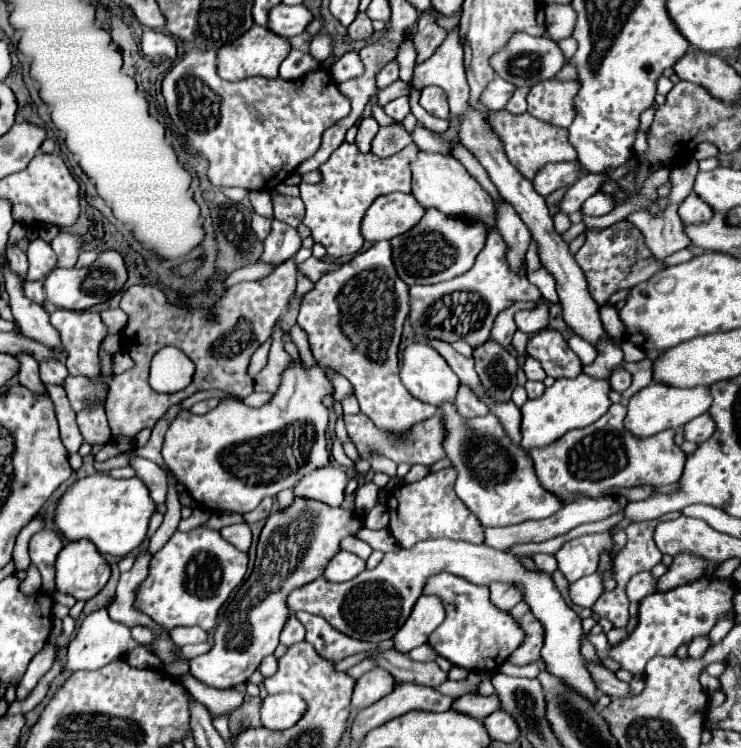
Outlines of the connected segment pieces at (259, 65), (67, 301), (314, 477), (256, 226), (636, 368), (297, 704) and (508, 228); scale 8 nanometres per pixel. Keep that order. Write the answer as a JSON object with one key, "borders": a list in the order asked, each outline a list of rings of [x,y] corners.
{"borders":[[[[254,24],[238,40],[234,40],[232,44],[218,50],[218,74],[228,82],[238,82],[238,80],[244,80],[244,78],[250,78],[250,76],[276,78],[278,68],[280,68],[282,60],[288,56],[288,52],[290,52],[288,40],[284,40],[282,36],[276,36],[266,26]]],[[[108,250],[102,252],[94,264],[86,266],[86,268],[56,268],[52,274],[48,274],[44,278],[44,292],[46,292],[46,302],[58,306],[58,308],[66,308],[66,310],[88,310],[94,304],[100,304],[104,300],[108,300],[110,296],[114,296],[116,292],[122,290],[126,282],[126,268],[124,268],[124,260],[118,252]]],[[[324,466],[304,476],[294,486],[294,496],[304,496],[308,500],[320,500],[328,506],[340,506],[344,500],[344,488],[346,488],[344,470]]],[[[254,214],[254,216],[252,216],[252,230],[256,232],[256,236],[258,236],[260,240],[264,240],[264,238],[268,236],[270,224],[272,224],[272,222],[270,222],[268,218],[260,216],[260,214]]],[[[644,358],[640,362],[624,362],[622,366],[624,366],[624,370],[628,370],[632,374],[632,386],[622,394],[624,400],[628,400],[632,394],[636,394],[638,390],[642,390],[644,386],[648,386],[654,380],[654,364],[648,358]]],[[[298,694],[266,696],[260,706],[260,722],[270,730],[286,730],[294,726],[306,710],[306,702]]],[[[496,202],[496,230],[504,236],[504,242],[508,244],[506,260],[512,268],[512,272],[524,270],[524,252],[530,246],[530,230],[520,220],[520,216],[514,212],[512,206],[506,202]]]]}

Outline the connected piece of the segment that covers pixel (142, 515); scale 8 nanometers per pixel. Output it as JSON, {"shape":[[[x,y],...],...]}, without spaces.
{"shape":[[[94,474],[78,478],[66,488],[54,510],[54,526],[68,542],[90,540],[100,554],[126,556],[142,544],[154,510],[156,504],[152,502],[148,488],[140,484],[138,478],[116,480],[108,474]]]}

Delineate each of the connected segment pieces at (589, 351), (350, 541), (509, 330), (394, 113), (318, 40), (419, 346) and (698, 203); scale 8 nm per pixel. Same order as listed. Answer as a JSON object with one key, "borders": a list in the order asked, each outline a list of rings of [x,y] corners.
{"borders":[[[[572,336],[572,338],[568,340],[568,344],[570,344],[570,348],[576,352],[576,356],[582,360],[584,366],[588,366],[588,364],[594,362],[594,358],[596,358],[596,350],[592,348],[590,342],[586,342],[586,340],[580,338],[580,336]]],[[[354,536],[344,538],[344,540],[340,542],[340,550],[348,550],[348,552],[352,552],[352,554],[360,556],[362,560],[368,560],[368,556],[372,554],[370,544],[368,544],[368,542],[364,542],[364,540],[360,540],[360,538],[354,538]]],[[[516,302],[516,304],[512,304],[512,308],[506,308],[504,312],[498,314],[498,318],[496,318],[496,322],[494,322],[494,328],[492,328],[492,334],[490,334],[490,336],[492,336],[496,342],[500,342],[502,346],[506,346],[512,354],[516,354],[516,352],[512,350],[512,346],[510,346],[512,336],[514,336],[514,332],[516,332],[514,314],[520,312],[520,310],[532,310],[532,308],[536,308],[536,306],[538,306],[536,302]]],[[[400,96],[400,98],[392,100],[390,104],[384,106],[384,112],[386,112],[392,120],[402,122],[404,116],[410,112],[410,98],[408,98],[408,96]]],[[[316,34],[314,40],[310,42],[310,54],[312,54],[318,62],[324,62],[324,60],[332,54],[330,38],[328,38],[326,34]]],[[[416,342],[416,344],[410,344],[406,350],[404,350],[404,356],[402,356],[402,368],[400,368],[400,378],[404,382],[404,386],[408,388],[408,392],[418,398],[420,402],[426,402],[426,404],[432,404],[436,408],[440,408],[440,404],[444,402],[454,402],[456,398],[456,392],[460,388],[460,380],[454,376],[454,372],[450,370],[450,366],[446,364],[446,360],[428,344],[422,344],[422,342]]],[[[690,194],[678,208],[678,214],[682,218],[682,224],[702,224],[704,220],[710,220],[714,216],[712,208],[708,208],[708,204],[704,204],[696,194]]]]}

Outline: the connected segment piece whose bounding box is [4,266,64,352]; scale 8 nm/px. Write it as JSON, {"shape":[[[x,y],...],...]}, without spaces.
{"shape":[[[4,266],[4,282],[10,296],[10,308],[20,332],[24,332],[24,336],[32,340],[40,340],[40,344],[52,348],[52,352],[64,352],[60,332],[52,328],[48,312],[24,296],[24,290],[20,288],[20,278],[12,274],[8,266]]]}

